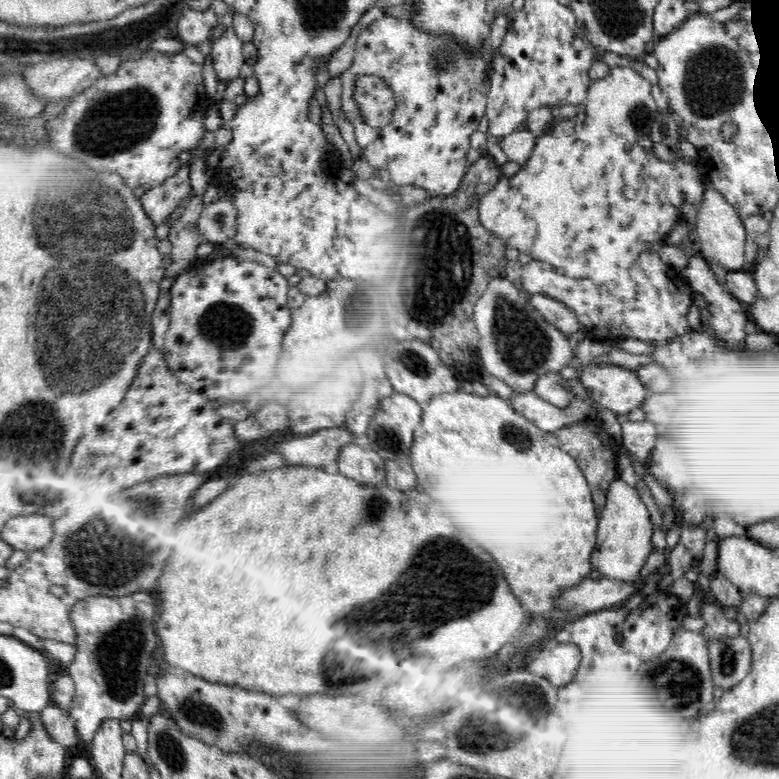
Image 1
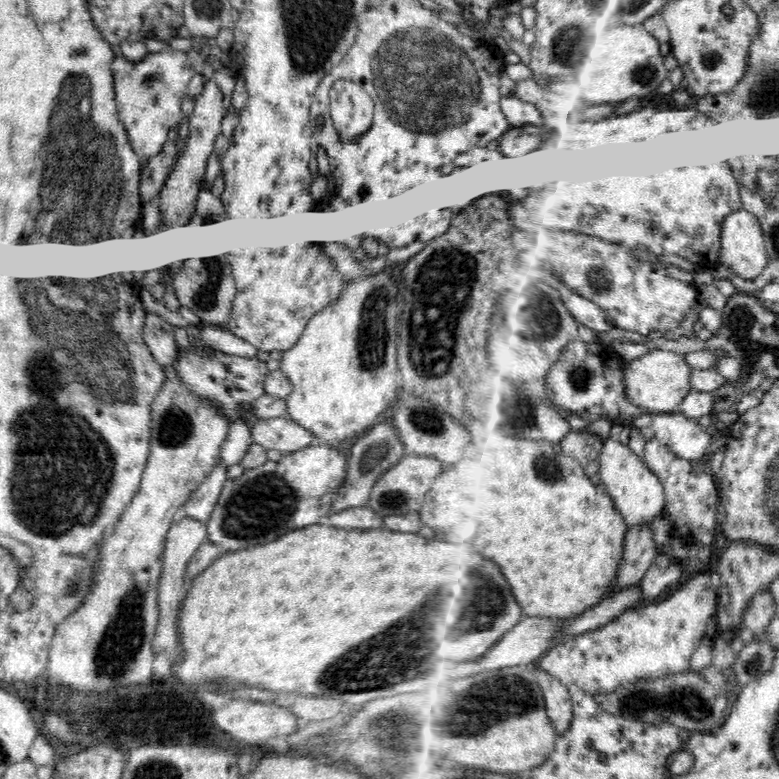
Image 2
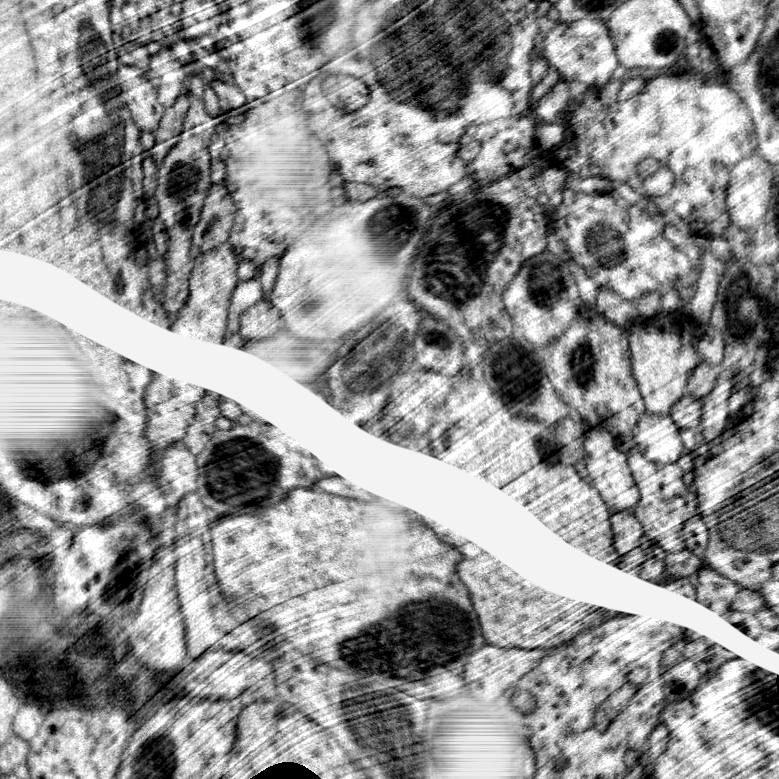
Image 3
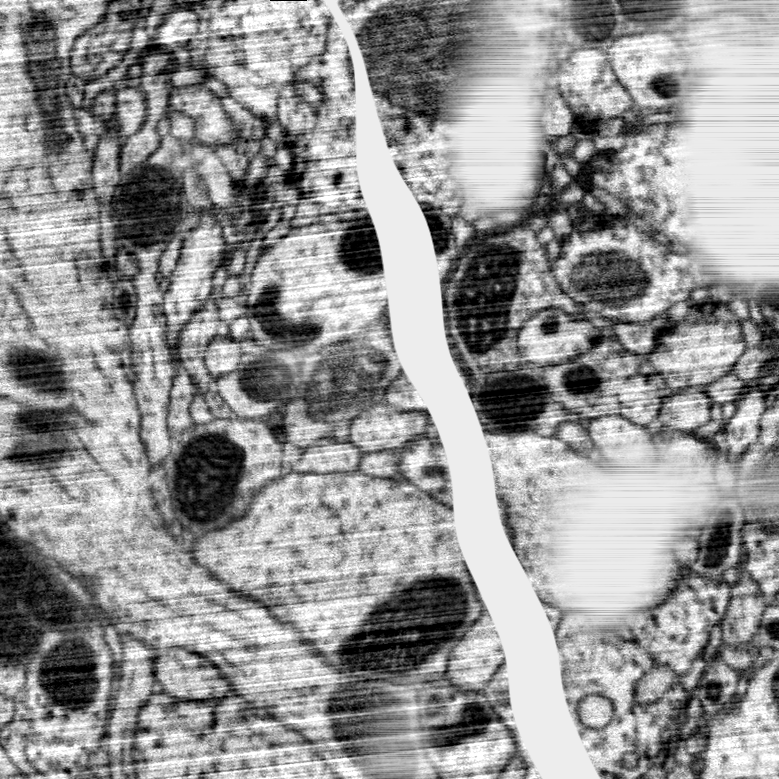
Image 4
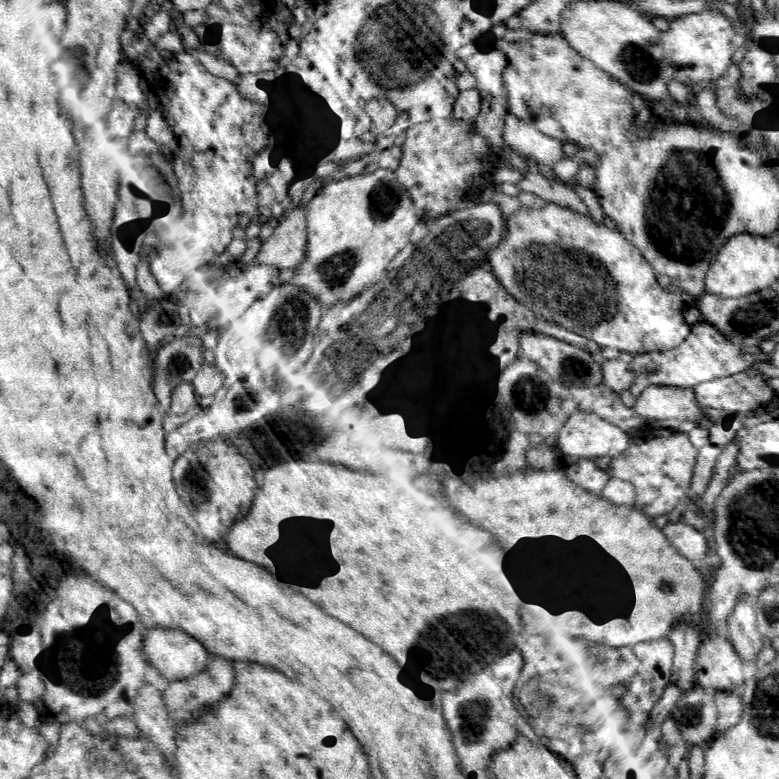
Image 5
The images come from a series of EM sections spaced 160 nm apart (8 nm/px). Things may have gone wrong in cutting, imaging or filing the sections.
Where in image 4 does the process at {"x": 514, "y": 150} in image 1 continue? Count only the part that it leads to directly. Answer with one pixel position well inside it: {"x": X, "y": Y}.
{"x": 555, "y": 120}

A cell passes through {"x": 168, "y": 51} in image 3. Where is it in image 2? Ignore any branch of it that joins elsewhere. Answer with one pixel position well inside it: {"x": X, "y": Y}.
{"x": 149, "y": 95}

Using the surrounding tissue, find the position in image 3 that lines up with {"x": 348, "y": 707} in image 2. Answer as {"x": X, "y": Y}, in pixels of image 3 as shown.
{"x": 346, "y": 684}

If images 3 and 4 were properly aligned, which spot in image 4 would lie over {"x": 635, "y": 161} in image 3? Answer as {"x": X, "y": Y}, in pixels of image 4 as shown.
{"x": 642, "y": 195}

